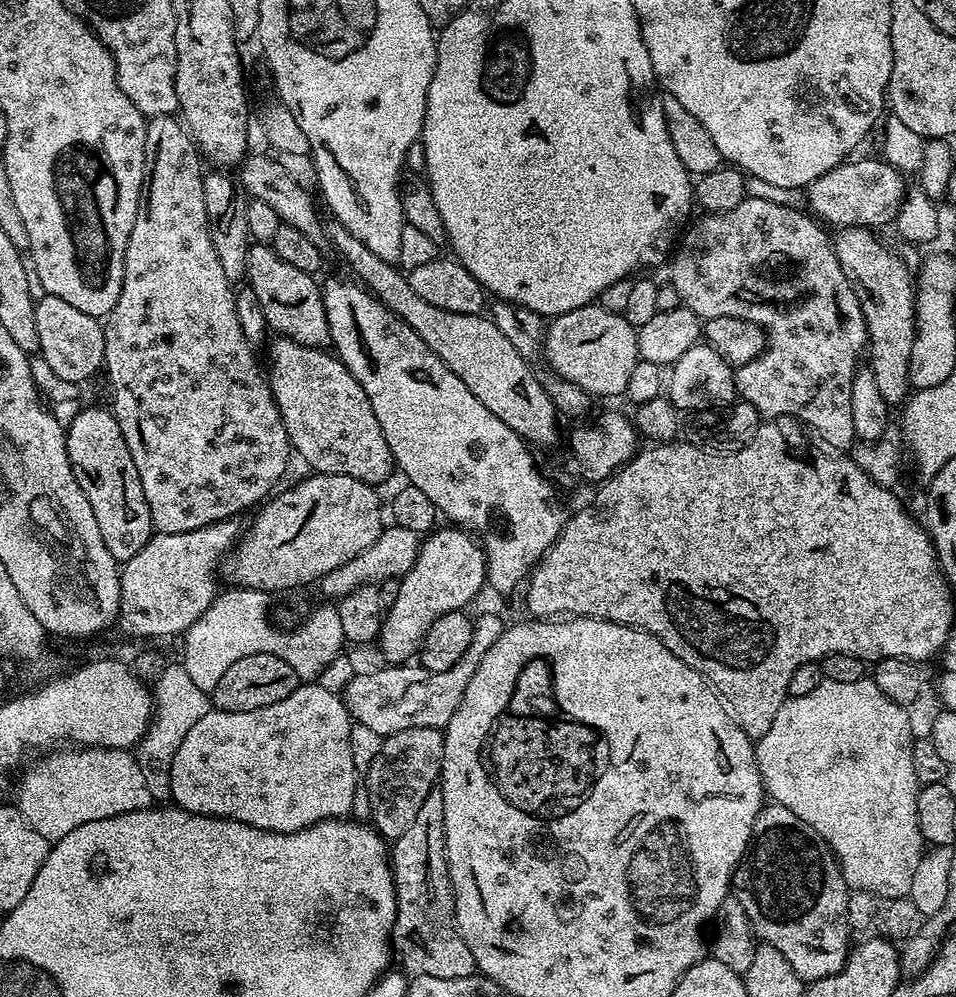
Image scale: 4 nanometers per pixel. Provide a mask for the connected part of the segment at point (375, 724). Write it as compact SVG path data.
M484 612L475 617L470 646L448 670L430 671L419 664L407 664L383 666L370 674L355 673L344 689L349 715L355 723L372 729L382 737L393 736L406 729L447 727L461 704L474 671L481 664L486 651L498 642L505 627L505 620L498 614Z

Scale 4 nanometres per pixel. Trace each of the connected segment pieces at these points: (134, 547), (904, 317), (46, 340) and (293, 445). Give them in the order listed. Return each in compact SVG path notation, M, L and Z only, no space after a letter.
M81 407L74 422L66 426L64 441L72 473L86 494L86 502L90 502L90 510L94 510L106 550L110 550L118 562L134 558L134 554L138 554L154 535L154 529L150 506L146 506L146 494L142 494L138 466L134 466L134 458L130 458L126 438L122 438L115 416L107 407Z
M840 228L837 233L834 236L836 257L858 294L862 314L868 323L867 351L870 356L872 352L870 367L874 382L878 382L878 394L885 405L899 405L910 392L910 350L916 337L913 273L895 251L891 252L876 237L879 235L875 231L867 228Z
M44 294L36 300L34 322L38 322L38 355L54 369L54 374L66 382L84 386L92 375L104 367L104 326L97 317L82 314L63 298Z
M283 338L273 341L272 345L267 345L268 360L272 365L266 368L266 375L272 388L272 397L286 426L291 451L295 455L297 452L312 467L309 469L313 473L349 476L373 486L380 486L380 483L394 472L394 461L390 446L386 442L386 434L382 434L382 426L378 426L378 418L374 418L374 410L370 406L366 390L358 386L354 374L350 374L340 357L331 351L302 346L298 342Z

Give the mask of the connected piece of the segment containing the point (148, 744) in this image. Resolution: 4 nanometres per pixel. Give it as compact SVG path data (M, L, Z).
M180 662L167 663L161 678L153 685L152 693L153 721L148 725L146 736L136 746L134 755L153 801L166 802L171 799L169 768L173 764L174 754L191 727L212 711L211 697L191 681L190 674L186 673Z

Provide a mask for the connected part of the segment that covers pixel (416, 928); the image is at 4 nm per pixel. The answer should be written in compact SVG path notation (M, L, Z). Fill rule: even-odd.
M433 790L422 802L414 822L390 848L392 881L396 884L396 921L392 927L391 947L404 959L413 973L438 978L466 978L477 971L470 946L460 937L456 925L456 903L448 873L446 822L442 794Z

